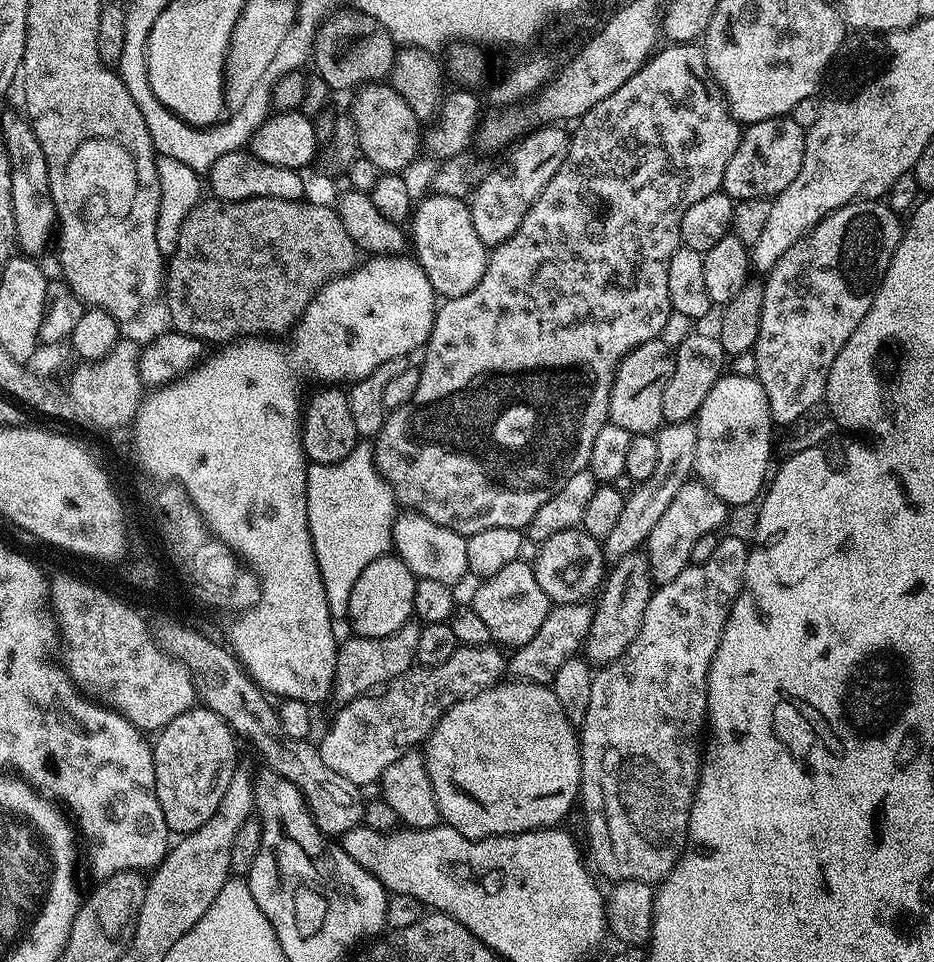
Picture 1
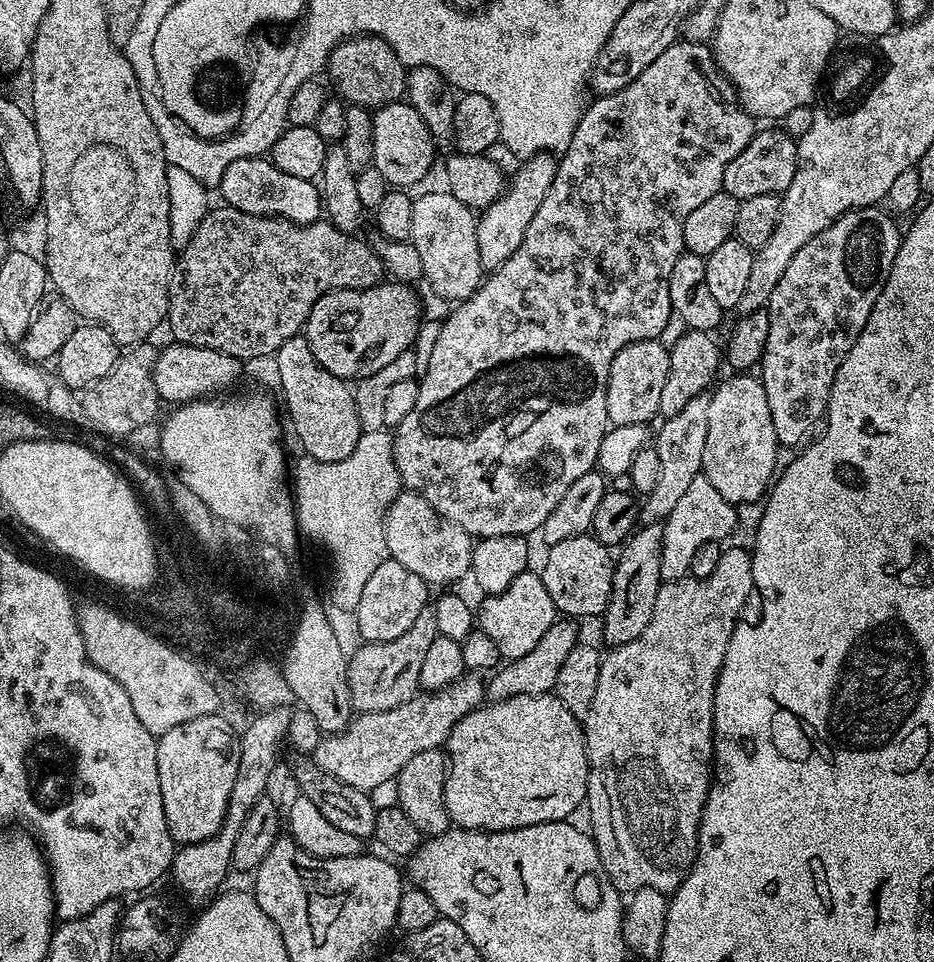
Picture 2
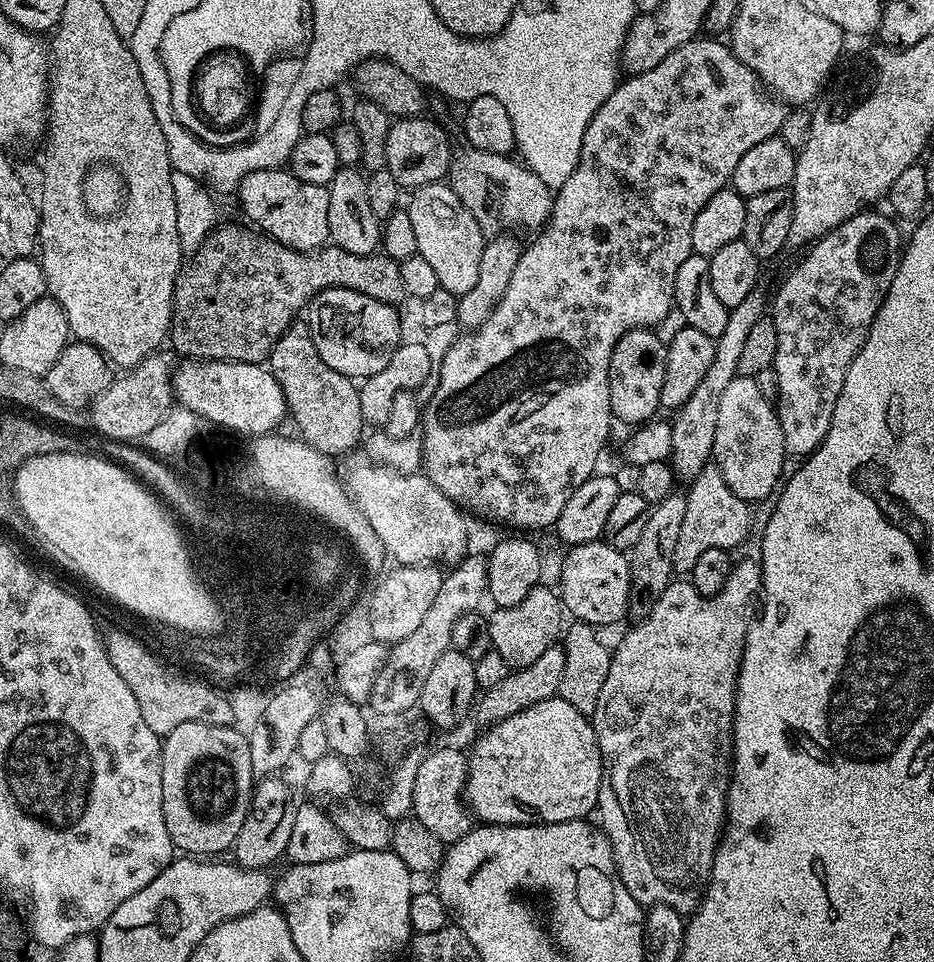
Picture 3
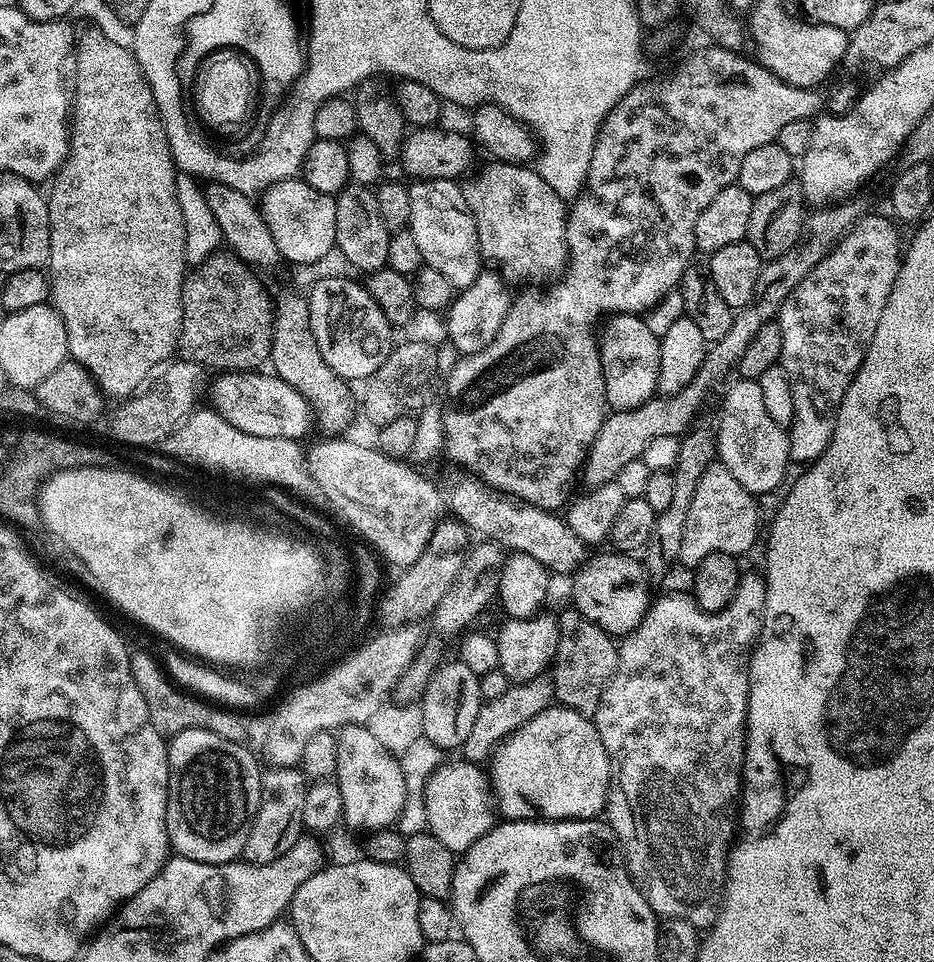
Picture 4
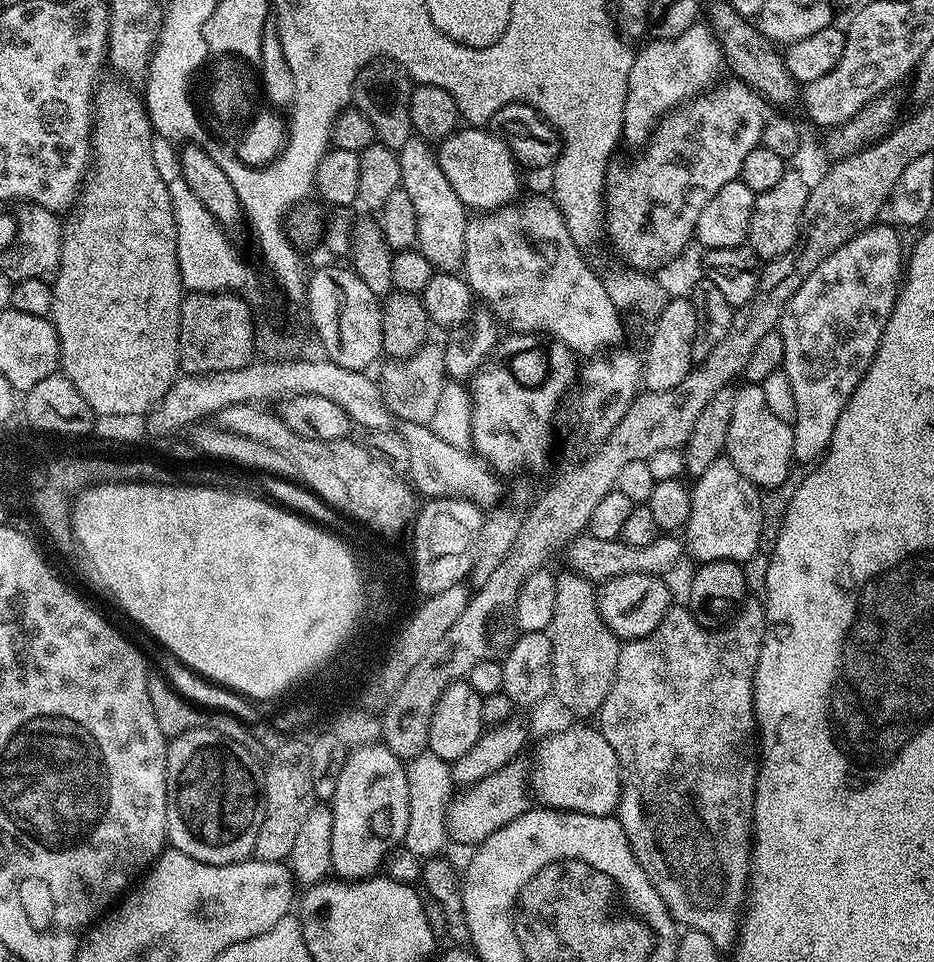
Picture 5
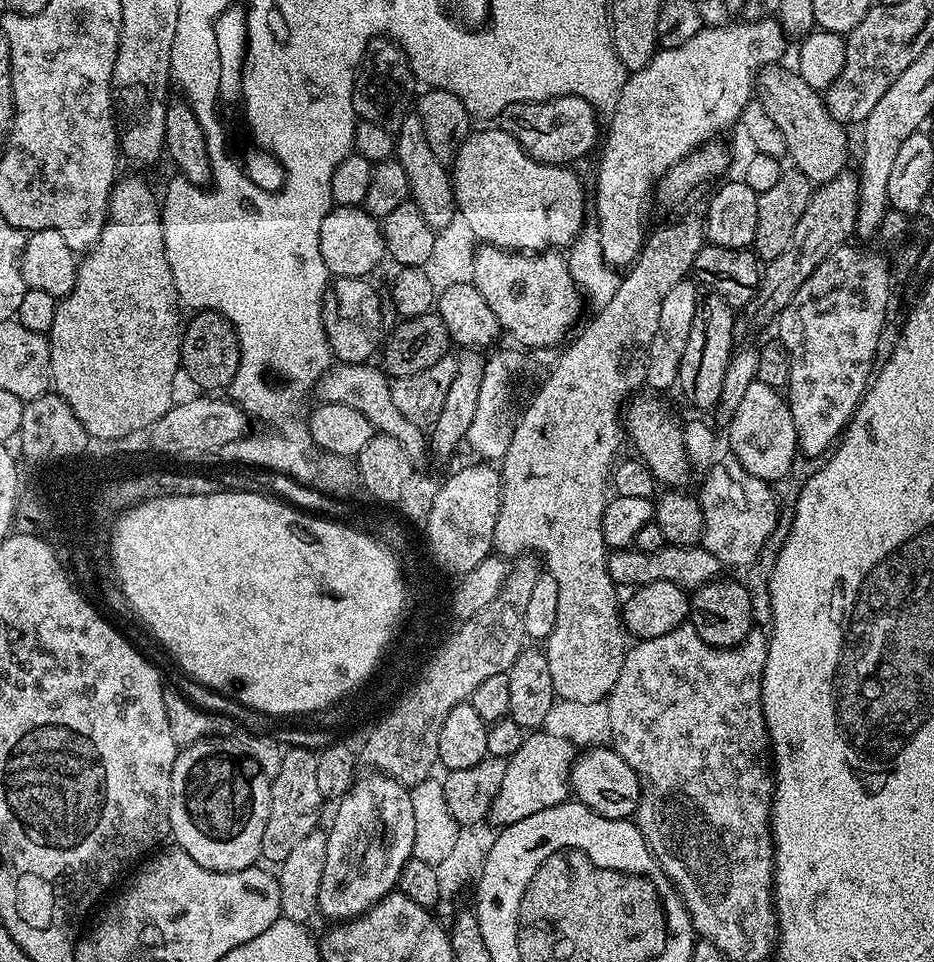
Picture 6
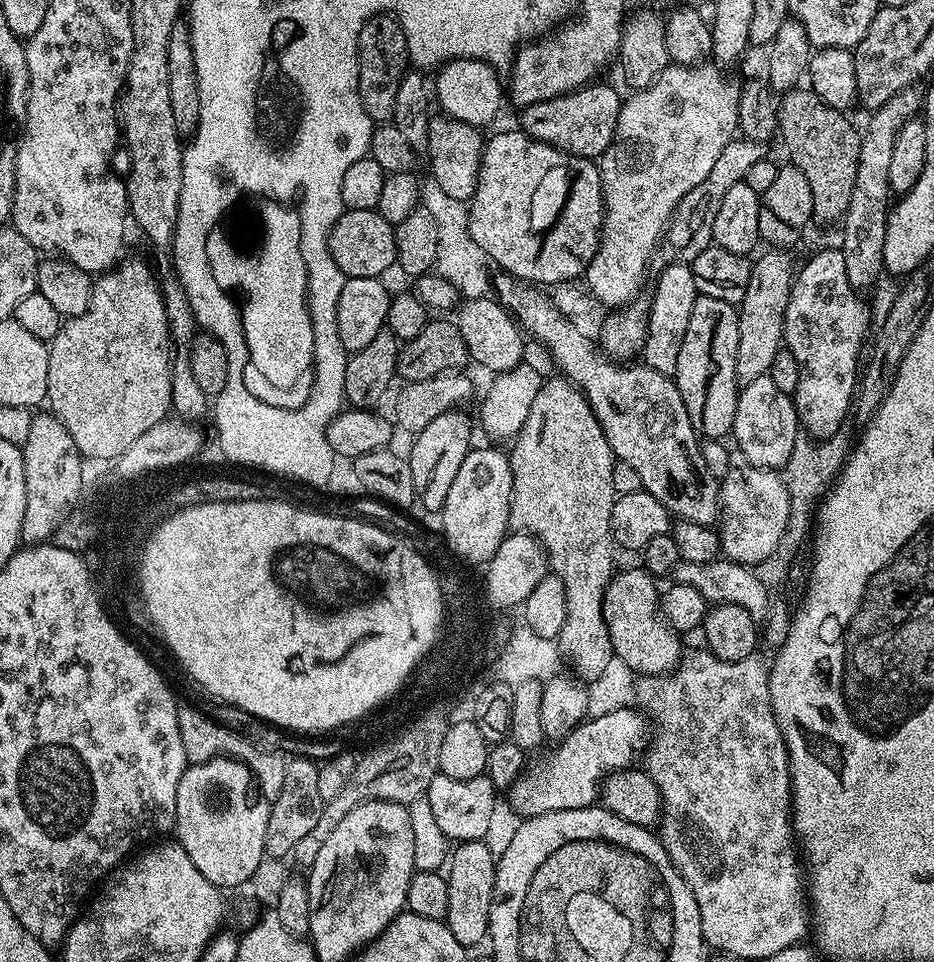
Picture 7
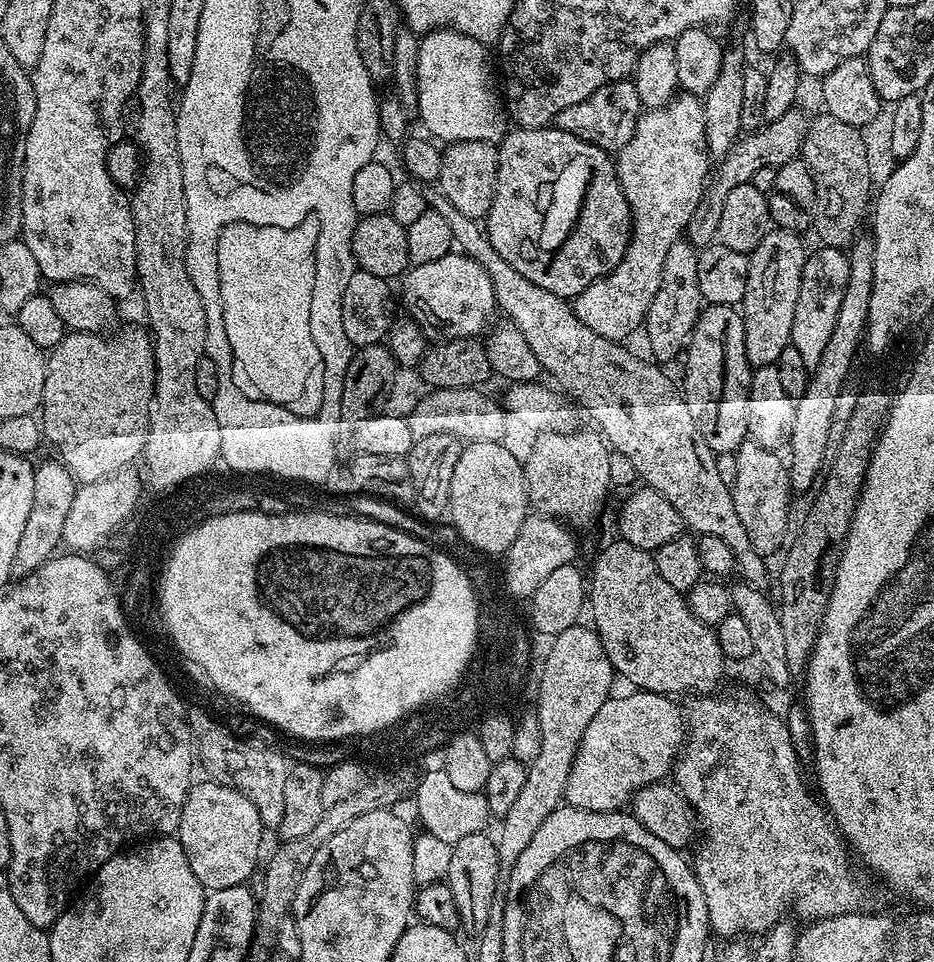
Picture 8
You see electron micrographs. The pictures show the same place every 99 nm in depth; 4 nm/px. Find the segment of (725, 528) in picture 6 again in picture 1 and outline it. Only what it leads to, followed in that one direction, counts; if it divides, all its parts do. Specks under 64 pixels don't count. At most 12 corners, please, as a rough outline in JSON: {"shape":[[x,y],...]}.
{"shape":[[693,478],[674,494],[646,555],[653,585],[674,582],[729,505]]}

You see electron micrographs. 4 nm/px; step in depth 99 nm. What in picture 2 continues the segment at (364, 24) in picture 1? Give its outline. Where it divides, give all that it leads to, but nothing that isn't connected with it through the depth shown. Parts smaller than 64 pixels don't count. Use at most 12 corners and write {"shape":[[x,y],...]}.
{"shape":[[380,36],[328,59],[335,95],[369,110],[403,101],[404,63]]}

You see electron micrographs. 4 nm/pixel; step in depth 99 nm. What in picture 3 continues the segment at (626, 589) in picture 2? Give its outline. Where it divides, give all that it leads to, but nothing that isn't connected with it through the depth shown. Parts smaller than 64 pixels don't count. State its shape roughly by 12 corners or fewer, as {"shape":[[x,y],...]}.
{"shape":[[687,495],[649,511],[627,553],[631,615],[643,617],[672,583]]}

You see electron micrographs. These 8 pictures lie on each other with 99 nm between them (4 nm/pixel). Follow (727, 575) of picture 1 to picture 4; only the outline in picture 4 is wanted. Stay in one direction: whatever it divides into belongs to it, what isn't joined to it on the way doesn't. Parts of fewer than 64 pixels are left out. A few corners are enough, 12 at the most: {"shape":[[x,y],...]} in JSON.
{"shape":[[660,596],[594,723],[657,917],[724,903],[766,610]]}

